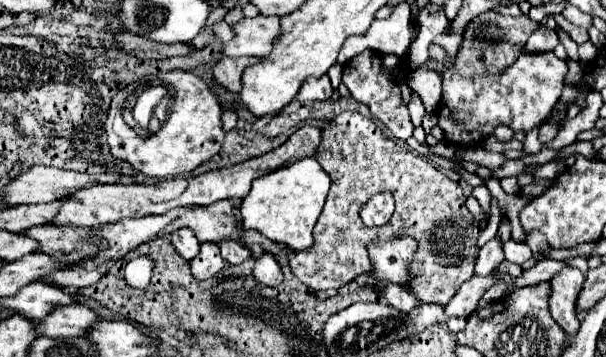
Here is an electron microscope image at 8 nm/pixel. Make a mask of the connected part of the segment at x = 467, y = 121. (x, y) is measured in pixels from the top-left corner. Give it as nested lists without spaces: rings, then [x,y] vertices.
[[[522,53],[520,59],[516,59],[516,63],[504,73],[482,75],[480,79],[460,79],[452,65],[444,73],[442,107],[436,111],[438,127],[444,129],[450,143],[462,143],[464,147],[480,145],[500,123],[508,125],[512,131],[528,133],[534,127],[540,127],[552,115],[552,109],[556,107],[560,91],[564,87],[566,73],[566,61],[558,59],[554,53]]]

